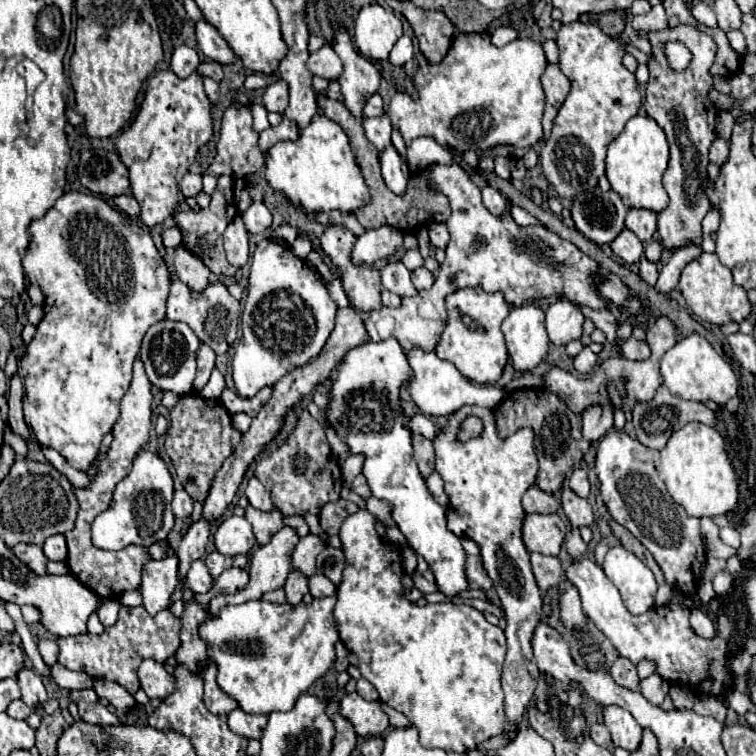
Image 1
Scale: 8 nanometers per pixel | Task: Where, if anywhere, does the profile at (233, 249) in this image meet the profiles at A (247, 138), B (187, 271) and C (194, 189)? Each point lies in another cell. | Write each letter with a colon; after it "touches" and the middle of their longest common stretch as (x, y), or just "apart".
A: apart
B: apart
C: apart

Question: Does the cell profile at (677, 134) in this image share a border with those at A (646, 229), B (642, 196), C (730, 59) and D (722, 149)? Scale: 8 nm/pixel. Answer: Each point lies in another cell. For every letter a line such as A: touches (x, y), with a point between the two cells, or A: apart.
A: touches (656, 223)
B: touches (664, 189)
C: touches (715, 57)
D: touches (709, 148)

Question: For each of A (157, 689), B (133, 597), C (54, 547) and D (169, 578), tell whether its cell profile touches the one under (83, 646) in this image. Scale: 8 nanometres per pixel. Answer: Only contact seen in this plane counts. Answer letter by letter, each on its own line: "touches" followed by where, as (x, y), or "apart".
A: touches (140, 663)
B: touches (131, 607)
C: apart
D: touches (149, 614)

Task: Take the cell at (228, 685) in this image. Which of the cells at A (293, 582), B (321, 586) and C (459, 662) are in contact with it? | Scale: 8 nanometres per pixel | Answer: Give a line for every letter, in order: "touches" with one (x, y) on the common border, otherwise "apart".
A: touches (293, 604)
B: touches (324, 597)
C: touches (335, 618)

